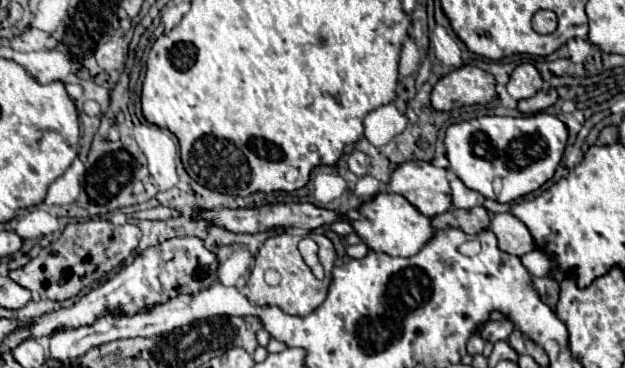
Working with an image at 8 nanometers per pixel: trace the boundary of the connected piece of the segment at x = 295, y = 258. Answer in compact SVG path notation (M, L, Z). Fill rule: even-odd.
M283 233L283 235L273 235L269 237L263 247L259 249L257 257L255 257L255 267L247 279L247 285L243 289L245 297L255 303L255 305L271 305L271 307L279 307L281 311L289 313L289 315L309 315L313 309L317 309L325 297L327 297L327 289L329 289L329 283L331 283L331 269L335 265L335 259L337 259L337 253L335 253L335 247L331 243L331 239L327 239L325 235L319 235L319 233L313 233L313 241L319 245L319 261L325 269L325 279L315 279L315 275L311 273L311 269L305 265L299 249L297 249L297 243L299 243L299 237L297 235L289 235L289 233ZM265 269L277 269L281 273L281 283L277 287L269 287L269 285L263 285L261 281L261 275Z

